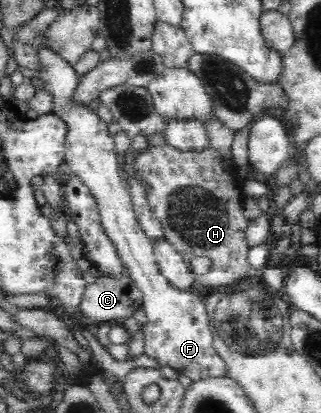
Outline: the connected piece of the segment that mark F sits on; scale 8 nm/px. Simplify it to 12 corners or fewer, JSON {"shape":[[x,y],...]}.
{"shape":[[33,30],[32,83],[65,123],[65,162],[143,293],[143,354],[226,376],[203,299],[160,274],[117,173],[109,124]]}

